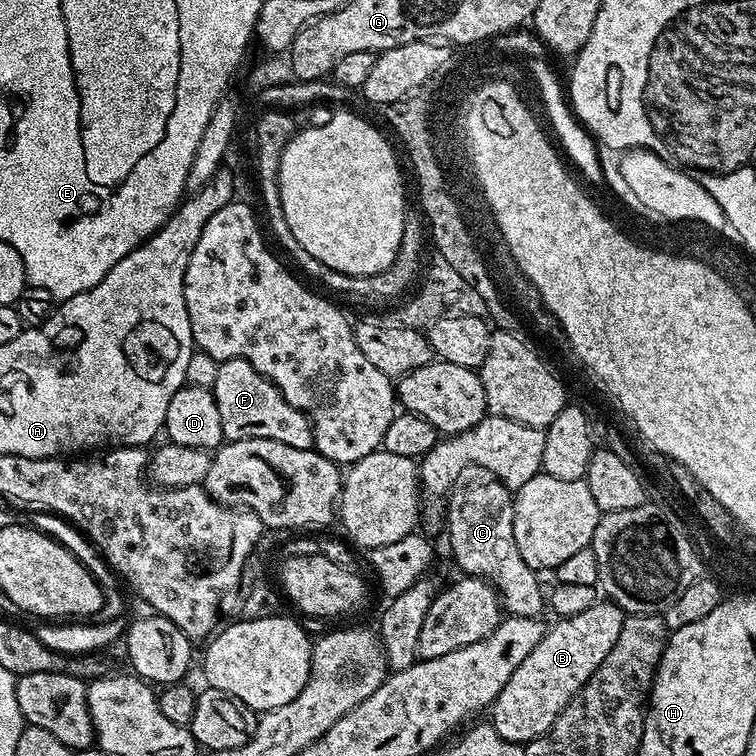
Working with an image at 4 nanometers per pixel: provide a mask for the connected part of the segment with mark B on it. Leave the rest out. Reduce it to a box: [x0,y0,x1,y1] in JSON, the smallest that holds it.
[490,602,625,746]

